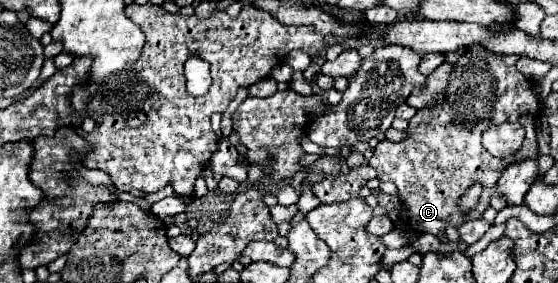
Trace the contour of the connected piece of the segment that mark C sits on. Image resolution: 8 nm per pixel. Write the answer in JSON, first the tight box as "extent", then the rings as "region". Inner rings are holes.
{"extent":[368,45,542,239],"region":[[[470,45],[454,63],[442,101],[418,109],[410,119],[406,141],[402,139],[392,143],[382,139],[376,145],[368,163],[378,171],[380,181],[392,181],[398,187],[400,203],[408,213],[408,231],[416,235],[432,233],[440,239],[444,237],[446,227],[460,227],[464,221],[480,219],[490,205],[494,185],[502,171],[512,163],[538,155],[536,119],[542,113],[542,105],[536,95],[534,81],[516,69],[518,59],[518,55],[498,55],[482,45]],[[506,121],[524,125],[524,147],[508,159],[492,157],[480,143],[482,133],[488,127]],[[472,183],[482,183],[484,191],[478,207],[470,215],[462,215],[456,201]]]}

